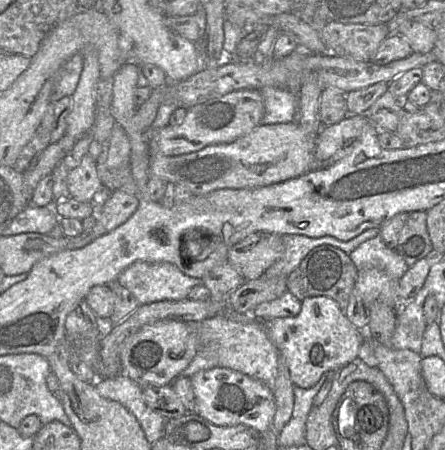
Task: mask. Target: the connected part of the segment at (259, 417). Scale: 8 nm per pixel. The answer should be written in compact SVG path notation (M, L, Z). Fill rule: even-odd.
M220 366L202 370L190 377L195 394L195 413L217 426L245 425L260 434L271 429L276 413L273 390L241 372Z

